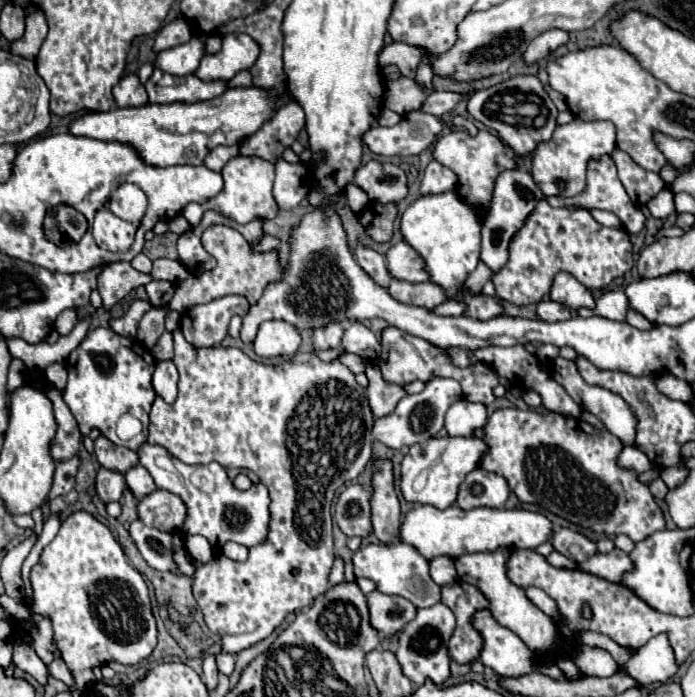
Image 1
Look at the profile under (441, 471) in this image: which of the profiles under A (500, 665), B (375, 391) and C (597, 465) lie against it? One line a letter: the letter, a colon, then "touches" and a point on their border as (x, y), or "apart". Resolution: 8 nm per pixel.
A: apart
B: apart
C: touches (483, 452)

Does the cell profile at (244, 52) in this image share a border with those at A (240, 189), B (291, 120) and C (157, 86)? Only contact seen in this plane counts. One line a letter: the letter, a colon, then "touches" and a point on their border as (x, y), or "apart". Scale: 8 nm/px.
A: apart
B: apart
C: touches (209, 80)

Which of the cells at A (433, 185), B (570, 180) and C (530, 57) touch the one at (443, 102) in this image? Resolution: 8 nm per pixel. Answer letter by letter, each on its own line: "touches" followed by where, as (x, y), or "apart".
A: apart
B: apart
C: apart

